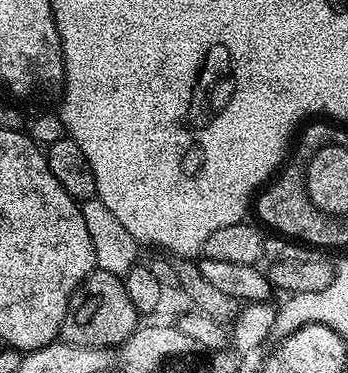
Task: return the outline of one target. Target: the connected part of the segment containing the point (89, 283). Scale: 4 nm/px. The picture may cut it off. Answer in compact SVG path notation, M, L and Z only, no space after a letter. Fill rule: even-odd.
M94 268L81 282L77 292L69 297L67 315L61 324L60 340L66 345L84 349L112 350L124 345L138 327L139 314L135 303L131 303L131 295L127 295L124 280L109 271Z

